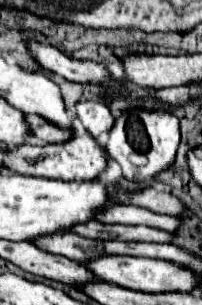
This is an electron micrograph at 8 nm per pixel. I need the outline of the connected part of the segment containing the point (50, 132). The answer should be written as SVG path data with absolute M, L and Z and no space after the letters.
M27 114L25 118L27 118L27 126L31 126L31 136L35 136L43 144L47 144L47 142L65 142L65 140L71 138L69 132L59 130L57 126L53 126L47 120L43 120L41 116Z

